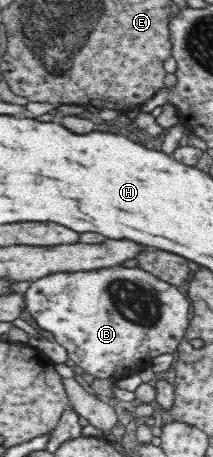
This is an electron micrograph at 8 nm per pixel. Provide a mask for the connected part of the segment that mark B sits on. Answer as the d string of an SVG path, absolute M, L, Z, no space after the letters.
M139 266L52 273L32 281L22 296L34 321L52 333L76 365L103 382L138 374L154 357L172 354L190 321L186 295Z

